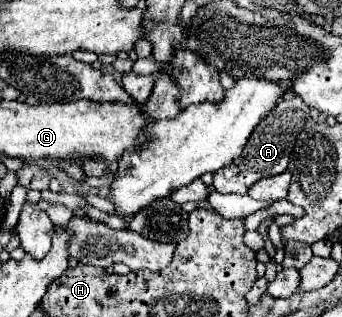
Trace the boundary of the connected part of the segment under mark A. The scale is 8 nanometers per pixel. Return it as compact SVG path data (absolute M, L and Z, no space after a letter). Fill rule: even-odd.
M285 94L275 104L275 108L255 126L247 144L243 146L241 156L213 174L215 190L221 194L247 194L247 190L263 176L283 174L289 164L293 142L297 134L303 130L307 118L309 118L309 108L305 106L305 102L301 102L301 98L297 98L295 94Z

